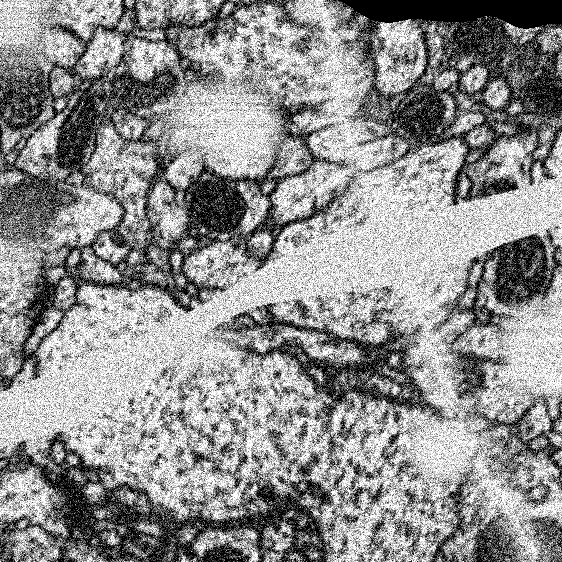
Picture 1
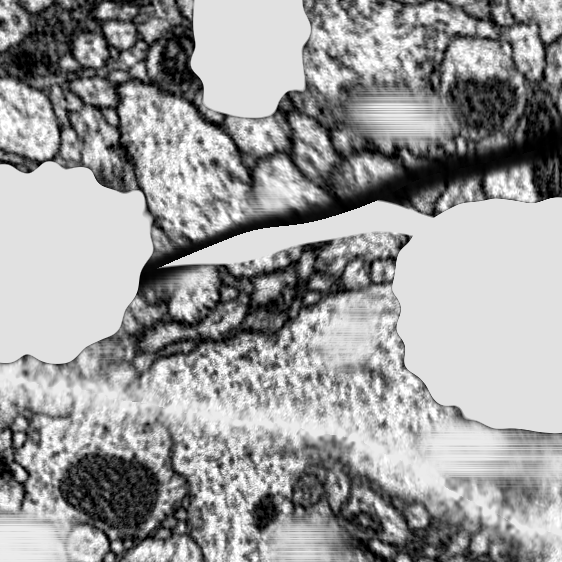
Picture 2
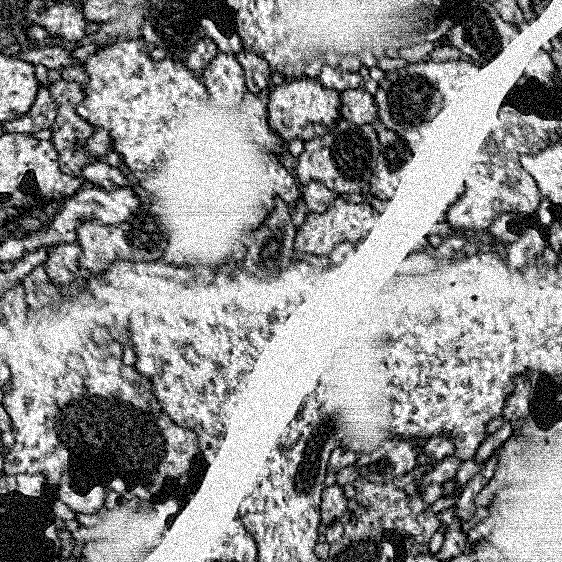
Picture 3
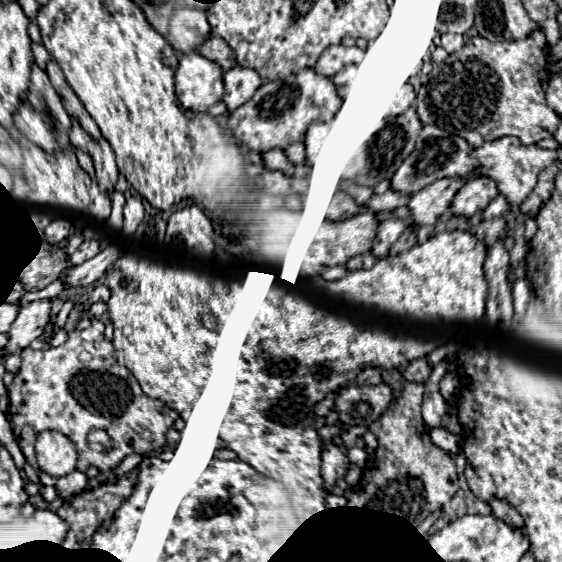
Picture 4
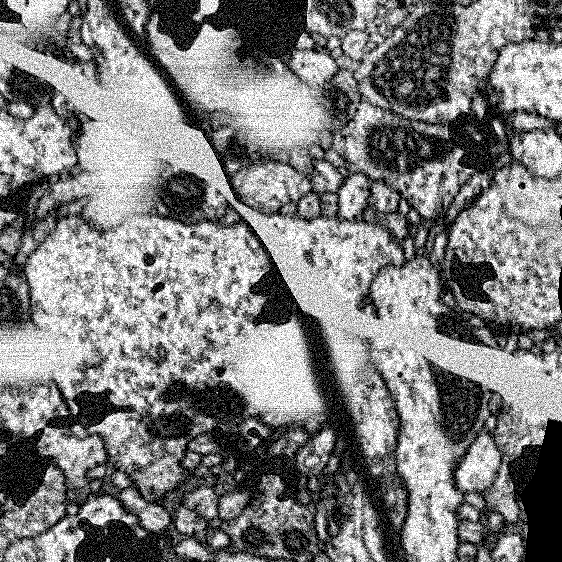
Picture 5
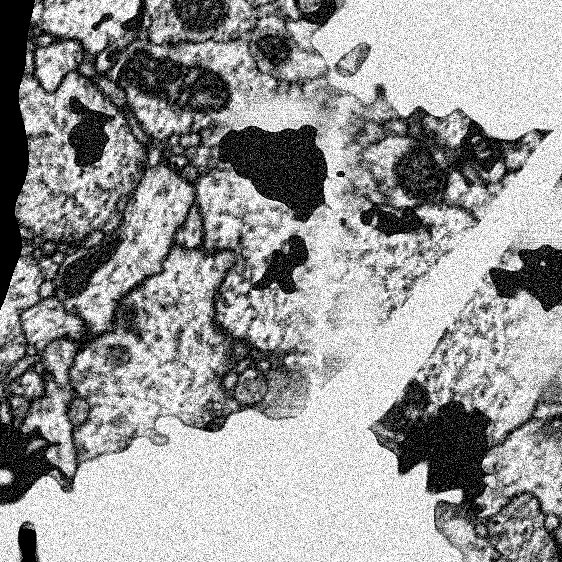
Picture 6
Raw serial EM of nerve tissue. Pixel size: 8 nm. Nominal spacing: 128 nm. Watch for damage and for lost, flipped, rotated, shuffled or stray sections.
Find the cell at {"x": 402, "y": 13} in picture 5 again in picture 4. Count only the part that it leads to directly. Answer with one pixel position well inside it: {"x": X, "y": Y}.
{"x": 452, "y": 42}

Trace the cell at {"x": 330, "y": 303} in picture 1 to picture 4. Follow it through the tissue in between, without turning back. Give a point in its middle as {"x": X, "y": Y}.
{"x": 116, "y": 63}

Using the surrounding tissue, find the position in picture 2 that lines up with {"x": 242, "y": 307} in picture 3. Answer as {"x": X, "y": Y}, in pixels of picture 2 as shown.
{"x": 233, "y": 363}

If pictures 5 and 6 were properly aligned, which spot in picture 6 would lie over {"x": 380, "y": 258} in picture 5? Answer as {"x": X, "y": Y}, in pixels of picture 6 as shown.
{"x": 192, "y": 186}

